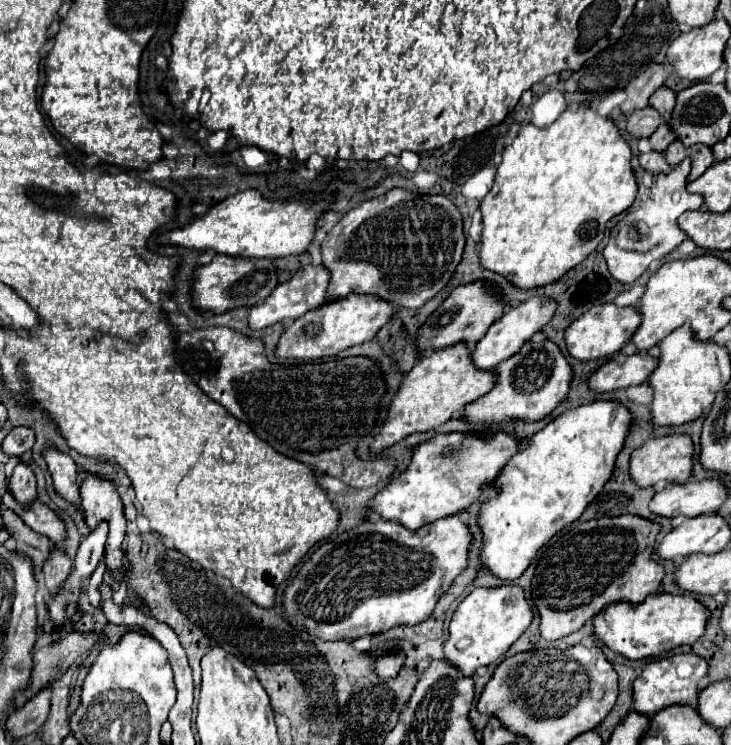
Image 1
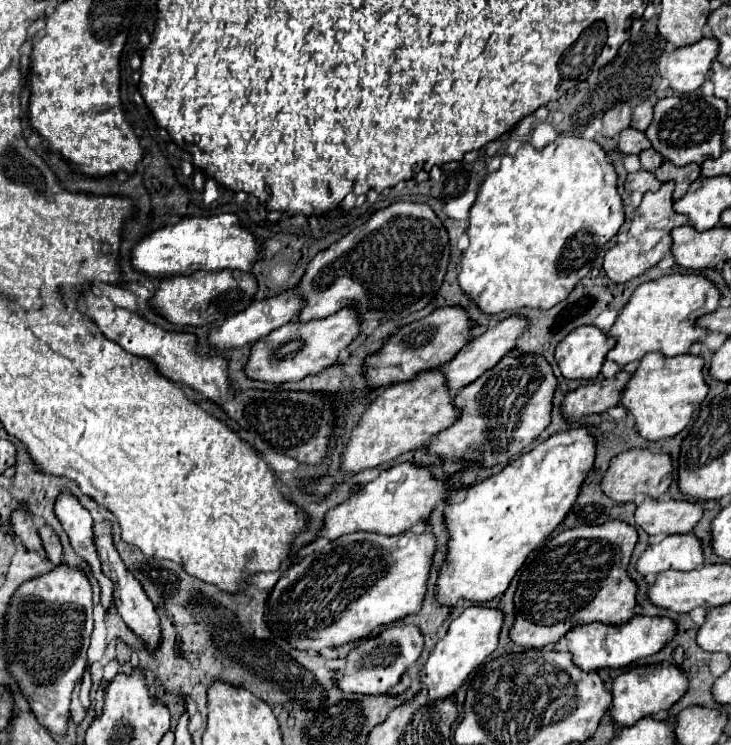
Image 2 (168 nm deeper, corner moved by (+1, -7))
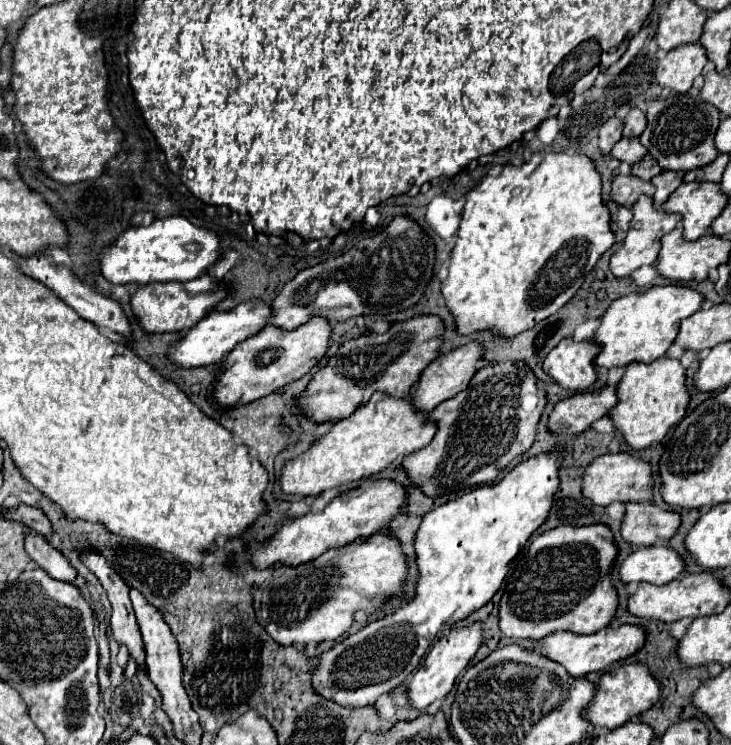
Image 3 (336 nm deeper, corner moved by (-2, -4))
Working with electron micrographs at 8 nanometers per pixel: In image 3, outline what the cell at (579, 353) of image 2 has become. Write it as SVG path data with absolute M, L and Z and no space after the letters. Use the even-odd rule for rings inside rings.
M564 339L544 359L544 371L564 389L574 393L586 391L596 381L596 369L592 365L596 357L596 343Z

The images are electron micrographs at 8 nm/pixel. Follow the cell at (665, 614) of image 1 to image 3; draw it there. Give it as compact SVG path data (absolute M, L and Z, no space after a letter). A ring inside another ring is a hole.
M618 625L614 627L604 627L592 635L576 635L568 631L556 631L548 637L542 639L540 653L542 657L560 663L572 677L586 677L592 671L604 671L608 665L626 659L628 655L636 653L644 645L644 631L636 625Z

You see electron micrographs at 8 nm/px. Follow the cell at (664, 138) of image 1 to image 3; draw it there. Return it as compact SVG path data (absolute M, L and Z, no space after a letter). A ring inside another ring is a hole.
M646 155L646 157L640 159L636 165L632 165L630 173L632 173L634 177L640 177L642 181L650 181L654 175L660 173L660 169L658 169L656 159L654 159L652 155Z

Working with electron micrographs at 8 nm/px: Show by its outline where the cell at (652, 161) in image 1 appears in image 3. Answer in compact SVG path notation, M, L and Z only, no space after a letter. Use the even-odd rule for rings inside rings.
M616 175L612 181L612 189L610 189L610 197L616 205L620 207L630 207L634 205L634 201L640 197L652 197L654 195L654 185L652 183L644 183L638 177L632 175Z

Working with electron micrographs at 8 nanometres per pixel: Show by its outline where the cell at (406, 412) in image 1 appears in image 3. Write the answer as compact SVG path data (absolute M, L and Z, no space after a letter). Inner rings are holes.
M374 393L372 399L366 405L362 405L356 413L336 421L332 429L326 435L322 435L306 453L284 463L280 475L282 493L316 497L326 489L360 481L384 471L396 459L406 457L432 441L436 425L424 423L426 417L426 413L416 413L412 409L410 397L396 399L384 393Z

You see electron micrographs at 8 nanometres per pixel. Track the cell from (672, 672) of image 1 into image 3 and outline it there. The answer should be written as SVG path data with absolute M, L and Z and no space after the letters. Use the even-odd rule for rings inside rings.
M636 663L622 665L622 667L614 667L610 671L606 671L600 677L600 683L596 685L596 693L594 693L592 701L588 703L588 709L584 709L584 717L588 717L588 721L594 727L616 729L628 721L632 721L646 709L650 709L658 699L660 699L660 685L648 673L648 669L644 669L644 665L636 665Z

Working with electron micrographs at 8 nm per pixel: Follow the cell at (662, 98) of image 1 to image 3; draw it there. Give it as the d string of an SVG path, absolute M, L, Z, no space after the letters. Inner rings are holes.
M632 107L630 113L624 117L624 133L622 137L640 137L646 129L646 113L638 107Z

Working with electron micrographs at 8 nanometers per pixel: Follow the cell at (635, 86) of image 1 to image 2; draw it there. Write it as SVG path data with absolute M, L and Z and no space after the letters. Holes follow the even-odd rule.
M617 104L611 110L607 110L603 116L603 136L615 138L621 130L629 128L631 114L633 114L633 110L629 104Z

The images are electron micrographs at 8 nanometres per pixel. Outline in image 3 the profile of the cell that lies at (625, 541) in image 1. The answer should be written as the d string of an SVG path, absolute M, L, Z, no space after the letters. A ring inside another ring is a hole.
M562 525L538 535L530 543L528 551L520 553L510 565L498 611L500 631L512 639L540 641L554 631L572 631L572 633L588 635L608 627L618 607L618 597L608 577L616 553L618 549L614 545L612 531L606 525L588 525L588 527Z

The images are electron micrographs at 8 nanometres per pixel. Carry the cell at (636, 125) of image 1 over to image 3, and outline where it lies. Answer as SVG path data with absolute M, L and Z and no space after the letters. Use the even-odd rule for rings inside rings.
M632 137L632 139L620 139L612 147L610 155L614 159L618 159L618 161L626 161L626 163L634 165L634 163L638 163L646 155L646 149L640 145L640 141L636 137Z

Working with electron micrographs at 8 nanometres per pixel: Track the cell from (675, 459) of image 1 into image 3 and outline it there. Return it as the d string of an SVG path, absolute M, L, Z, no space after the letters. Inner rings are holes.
M606 453L602 457L596 457L582 477L582 493L588 497L594 505L608 507L610 503L648 503L652 499L652 471L650 465L630 453Z

